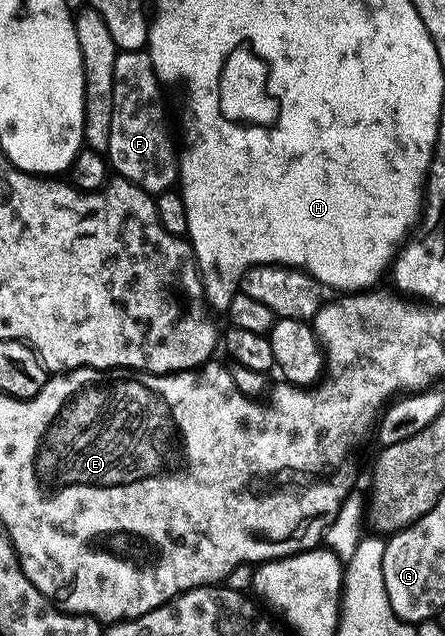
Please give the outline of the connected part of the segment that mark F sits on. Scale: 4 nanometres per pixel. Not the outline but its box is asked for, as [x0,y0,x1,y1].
[106,49,180,194]

